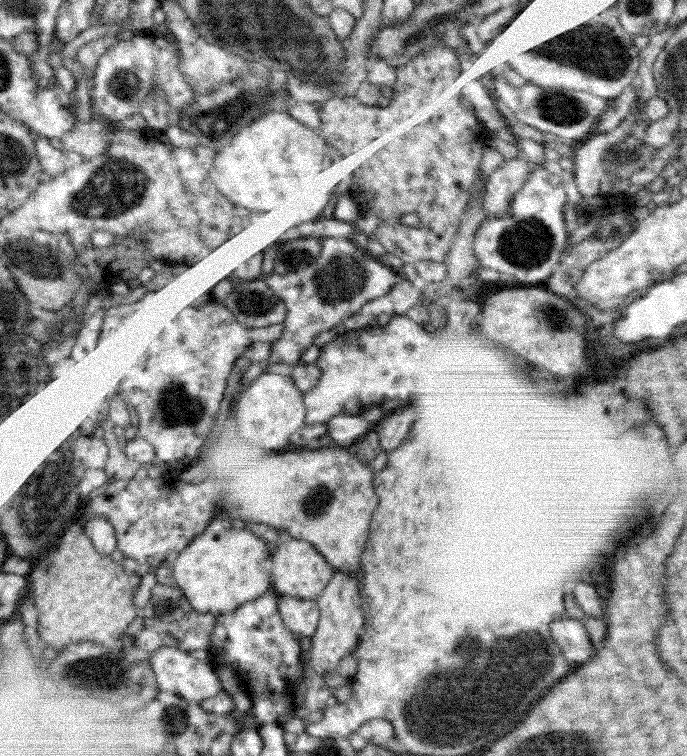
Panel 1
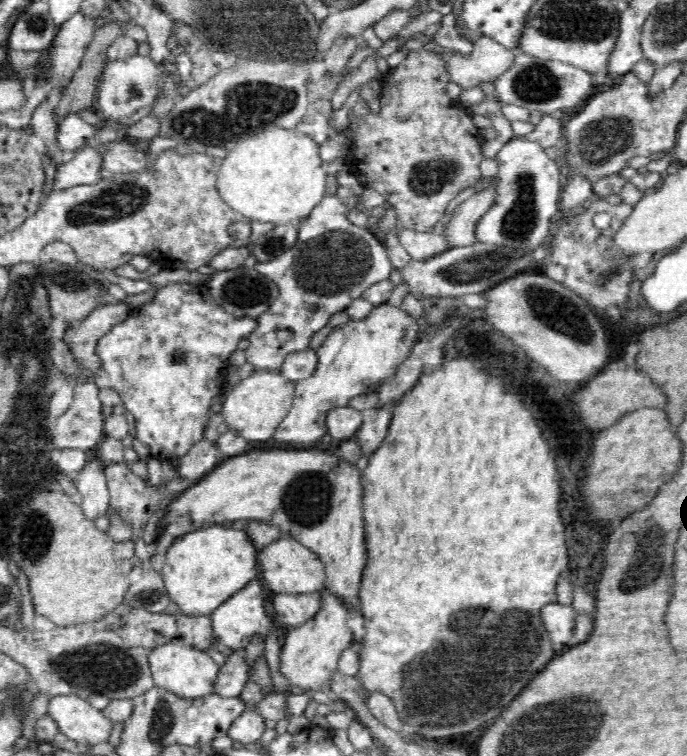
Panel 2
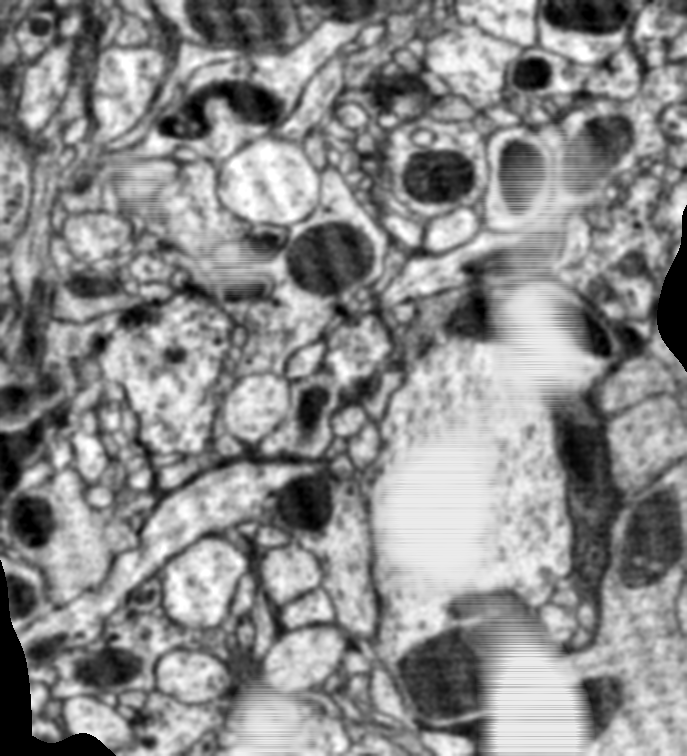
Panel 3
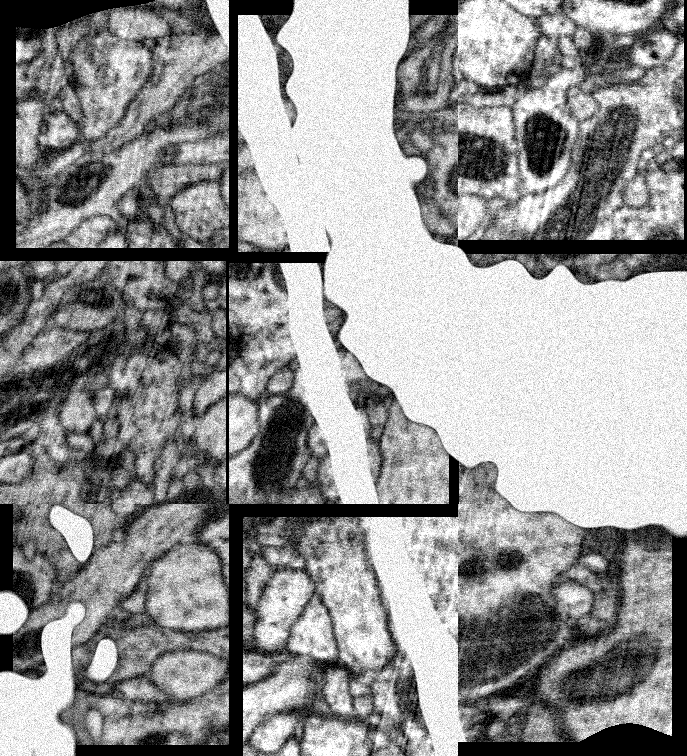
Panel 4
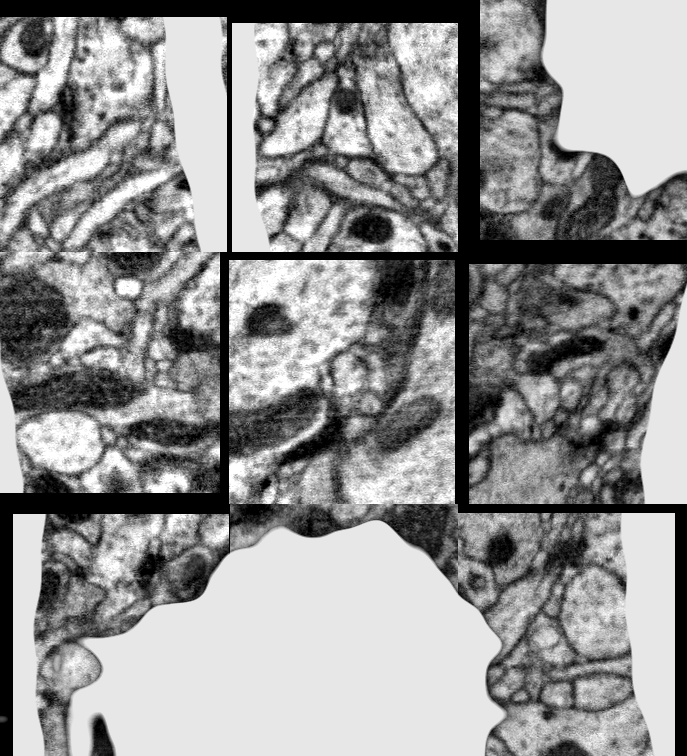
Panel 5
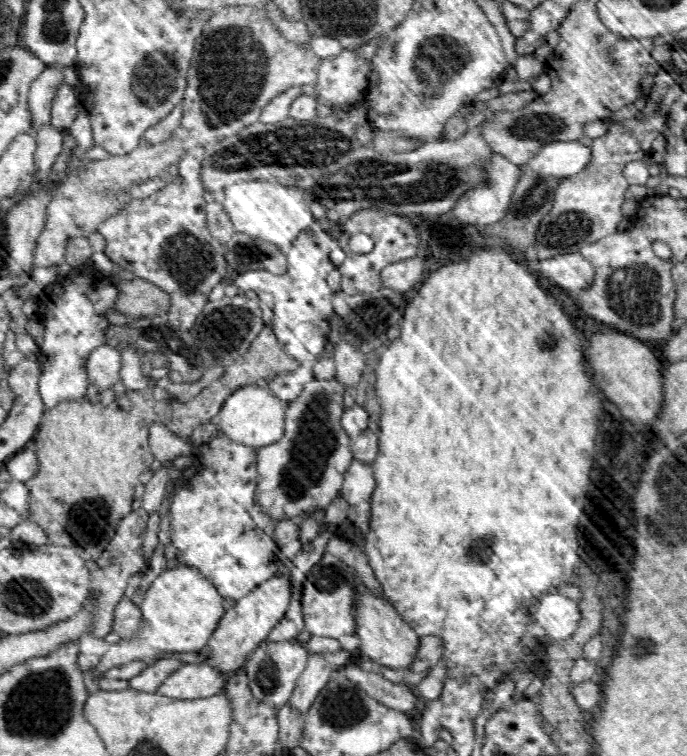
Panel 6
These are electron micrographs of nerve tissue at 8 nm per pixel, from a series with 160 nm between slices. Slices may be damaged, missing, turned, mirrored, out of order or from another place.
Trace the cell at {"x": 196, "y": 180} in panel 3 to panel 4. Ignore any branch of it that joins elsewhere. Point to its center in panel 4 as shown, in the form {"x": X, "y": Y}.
{"x": 201, "y": 210}

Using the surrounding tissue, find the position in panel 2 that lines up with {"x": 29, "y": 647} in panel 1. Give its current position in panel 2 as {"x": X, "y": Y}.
{"x": 23, "y": 640}

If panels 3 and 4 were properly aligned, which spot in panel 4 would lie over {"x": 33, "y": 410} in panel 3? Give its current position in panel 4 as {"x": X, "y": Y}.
{"x": 11, "y": 425}

